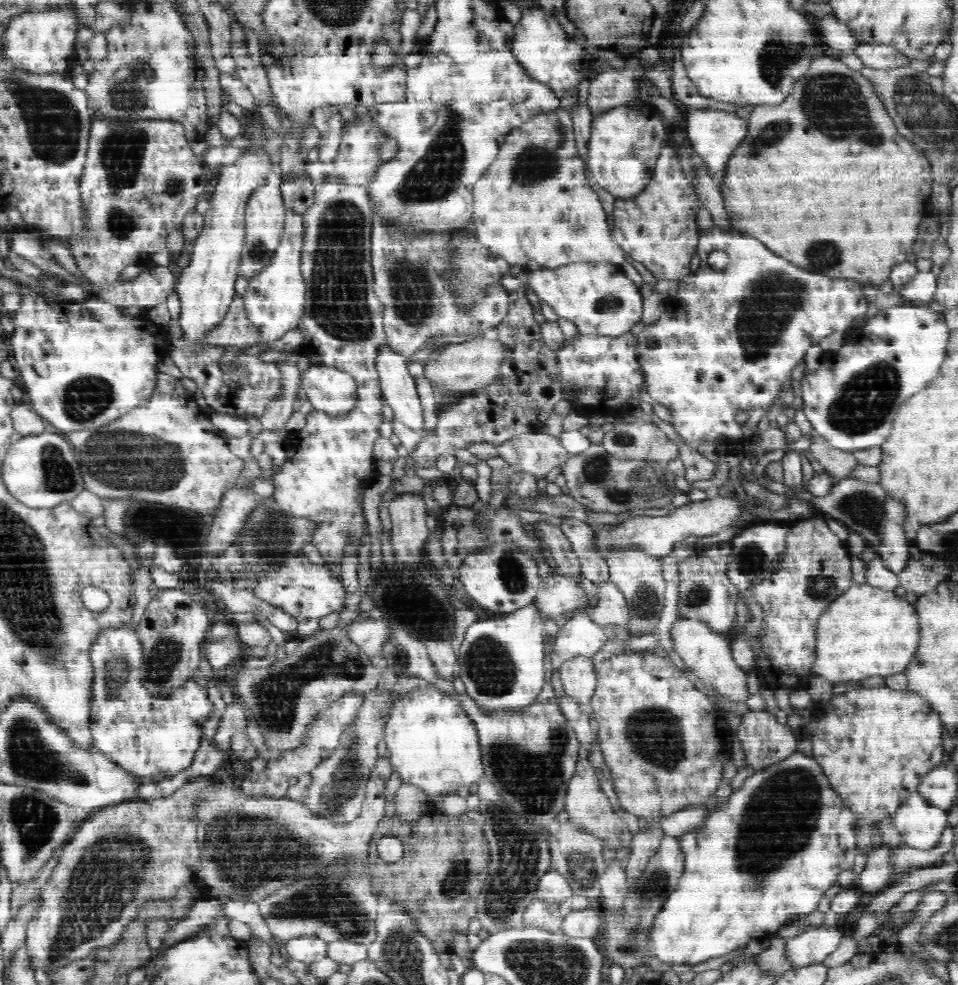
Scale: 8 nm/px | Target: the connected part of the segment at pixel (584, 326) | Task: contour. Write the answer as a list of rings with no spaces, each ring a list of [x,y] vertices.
[[[569,261],[556,268],[521,269],[512,265],[511,274],[526,281],[534,292],[553,309],[553,314],[576,325],[580,335],[616,338],[630,332],[642,319],[644,298],[640,288],[626,276],[621,265],[611,261]]]

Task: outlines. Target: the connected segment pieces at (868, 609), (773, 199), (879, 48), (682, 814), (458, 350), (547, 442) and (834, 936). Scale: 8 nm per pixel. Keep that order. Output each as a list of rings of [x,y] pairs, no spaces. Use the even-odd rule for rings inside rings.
[[[854,583],[836,600],[825,605],[818,617],[816,632],[813,633],[814,660],[810,665],[810,672],[812,676],[826,678],[833,685],[850,680],[860,681],[874,675],[885,677],[886,674],[903,672],[916,653],[916,630],[915,607],[902,598],[901,592]]]
[[[832,56],[813,57],[812,62],[809,62],[807,72],[804,72],[804,75],[792,84],[792,90],[784,100],[775,104],[757,105],[752,110],[748,121],[748,134],[740,140],[740,144],[733,149],[732,156],[725,161],[723,177],[719,181],[730,226],[742,232],[752,232],[751,235],[762,240],[764,244],[768,244],[767,247],[772,248],[772,252],[780,252],[780,256],[784,256],[786,260],[792,260],[794,264],[802,266],[802,268],[820,272],[829,277],[852,278],[859,281],[864,287],[872,286],[877,290],[883,282],[889,279],[892,267],[896,262],[913,259],[912,246],[916,242],[918,224],[925,217],[930,198],[918,196],[918,200],[908,200],[908,192],[920,190],[918,194],[922,194],[922,190],[932,188],[930,164],[928,164],[928,158],[924,156],[923,149],[916,148],[910,137],[902,136],[899,133],[895,121],[891,119],[883,103],[878,99],[872,83],[862,75],[862,72],[850,70],[840,59],[832,58]]]
[[[854,35],[854,38],[857,44],[852,48],[852,52],[862,60],[865,66],[876,69],[890,69],[905,66],[910,61],[888,46],[862,41],[856,35]]]
[[[707,806],[688,807],[678,810],[668,816],[663,816],[658,822],[663,834],[680,836],[697,829],[708,818],[711,812]]]
[[[482,335],[463,343],[451,344],[434,362],[425,366],[424,376],[433,384],[446,384],[459,392],[475,393],[503,376],[503,364],[507,362],[506,344],[495,335]]]
[[[539,429],[515,435],[502,447],[499,456],[512,464],[512,472],[525,470],[537,478],[556,466],[562,467],[571,455],[559,439]]]
[[[834,927],[805,929],[784,940],[781,954],[790,968],[822,963],[828,954],[836,950],[843,936],[844,934]]]

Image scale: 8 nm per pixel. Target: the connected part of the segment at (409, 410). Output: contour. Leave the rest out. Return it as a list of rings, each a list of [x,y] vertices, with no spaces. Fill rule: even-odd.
[[[386,346],[378,360],[381,391],[395,414],[394,420],[413,431],[424,431],[424,416],[416,393],[416,382],[406,367],[405,357],[397,355]]]

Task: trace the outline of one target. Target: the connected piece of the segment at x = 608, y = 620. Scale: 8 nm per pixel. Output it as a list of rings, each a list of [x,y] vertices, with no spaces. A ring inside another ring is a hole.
[[[612,580],[596,582],[599,603],[592,610],[588,609],[594,622],[610,631],[610,626],[618,624],[626,629],[628,611],[625,595]]]

